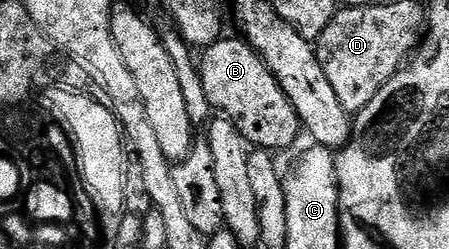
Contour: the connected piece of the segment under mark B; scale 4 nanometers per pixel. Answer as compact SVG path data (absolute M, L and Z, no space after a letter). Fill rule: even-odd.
M238 36L226 37L206 46L202 50L203 61L198 62L198 71L212 110L229 118L237 131L241 131L248 146L268 151L289 148L298 139L299 133L301 137L299 116L293 103L289 103L285 91L281 91L277 79L252 45Z

